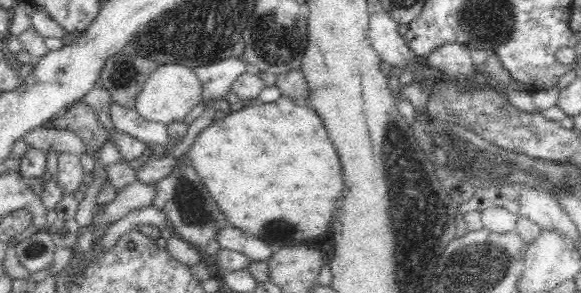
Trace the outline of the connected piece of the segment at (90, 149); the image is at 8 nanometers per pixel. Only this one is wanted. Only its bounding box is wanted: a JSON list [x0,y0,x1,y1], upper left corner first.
[50,101,110,156]

